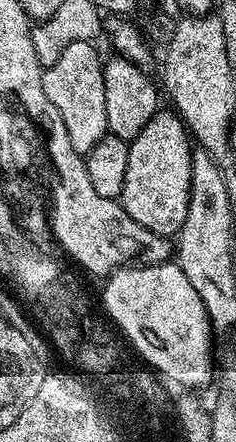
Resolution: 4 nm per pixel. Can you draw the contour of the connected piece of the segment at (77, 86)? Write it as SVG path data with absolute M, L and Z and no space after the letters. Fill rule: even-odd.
M92 41L71 43L53 65L42 72L43 91L55 108L59 110L59 119L63 119L63 127L67 127L67 139L71 147L82 155L89 153L99 139L109 132L107 123L107 99L103 95L103 57L97 54L98 46Z

